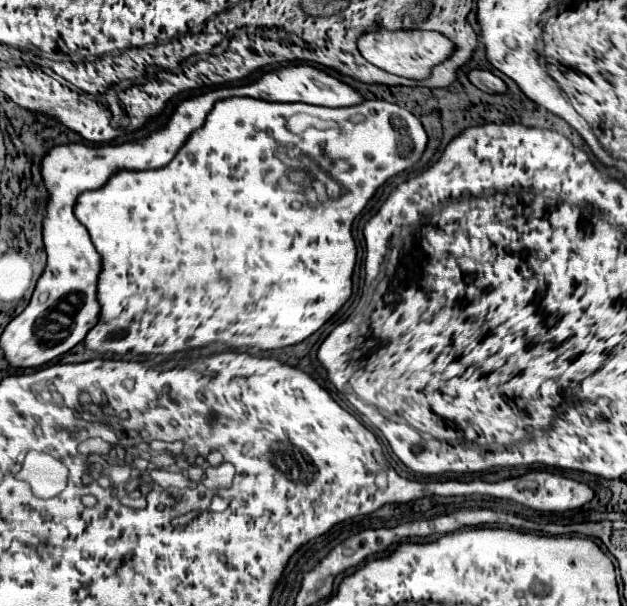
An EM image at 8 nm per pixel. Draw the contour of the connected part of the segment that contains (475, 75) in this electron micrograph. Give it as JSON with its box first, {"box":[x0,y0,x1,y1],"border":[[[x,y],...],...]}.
{"box":[468,70,506,94],"border":[[[470,70],[468,72],[468,80],[470,84],[474,84],[476,88],[480,88],[482,92],[490,92],[490,94],[500,94],[506,90],[506,84],[494,76],[488,70]]]}

